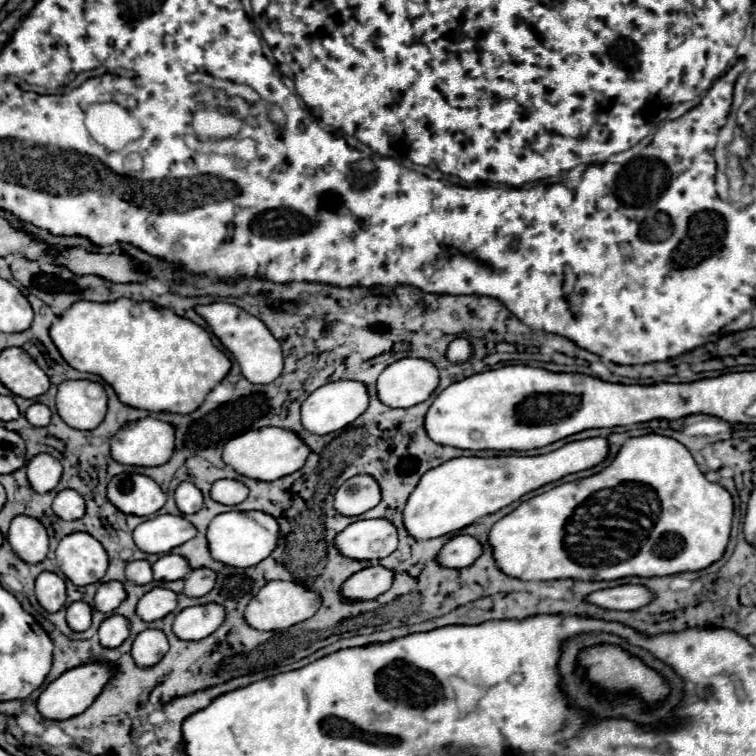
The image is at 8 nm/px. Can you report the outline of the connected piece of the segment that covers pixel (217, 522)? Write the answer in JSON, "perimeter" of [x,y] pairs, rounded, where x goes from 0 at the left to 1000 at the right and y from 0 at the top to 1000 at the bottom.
{"perimeter":[[[298,677],[284,683],[274,698],[274,717],[282,741],[308,751],[332,751],[351,741],[361,730],[366,709],[369,693],[361,683],[351,677]]]}

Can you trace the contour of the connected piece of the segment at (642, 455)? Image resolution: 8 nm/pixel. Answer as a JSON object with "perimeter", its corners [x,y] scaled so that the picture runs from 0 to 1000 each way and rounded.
{"perimeter":[[[856,574],[845,579],[832,579],[819,601],[811,606],[811,611],[798,619],[792,627],[769,632],[766,638],[750,638],[729,646],[726,651],[718,651],[697,664],[689,664],[676,680],[665,683],[660,690],[652,693],[647,704],[647,720],[652,725],[655,743],[660,746],[663,757],[671,757],[671,762],[681,762],[687,767],[742,767],[742,765],[758,765],[758,767],[819,767],[827,762],[848,762],[848,765],[861,765],[861,762],[888,762],[898,757],[917,757],[917,754],[930,754],[938,746],[948,743],[959,722],[964,717],[964,704],[967,704],[967,685],[970,685],[970,659],[967,653],[943,638],[935,638],[930,624],[922,619],[917,603],[911,595],[898,587],[890,579],[872,577],[872,574]]]}

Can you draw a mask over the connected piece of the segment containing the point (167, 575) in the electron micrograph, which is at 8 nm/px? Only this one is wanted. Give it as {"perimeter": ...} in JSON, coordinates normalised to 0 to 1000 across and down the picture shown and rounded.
{"perimeter":[[[218,733],[200,749],[200,754],[205,767],[237,767],[250,759],[250,746],[242,741],[242,735]]]}

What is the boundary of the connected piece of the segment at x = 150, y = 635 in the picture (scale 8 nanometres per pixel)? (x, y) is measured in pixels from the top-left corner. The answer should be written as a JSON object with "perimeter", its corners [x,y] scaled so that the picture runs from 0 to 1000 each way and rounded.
{"perimeter":[[[192,833],[179,844],[173,868],[184,884],[200,884],[221,865],[221,860],[224,852],[213,833]]]}

